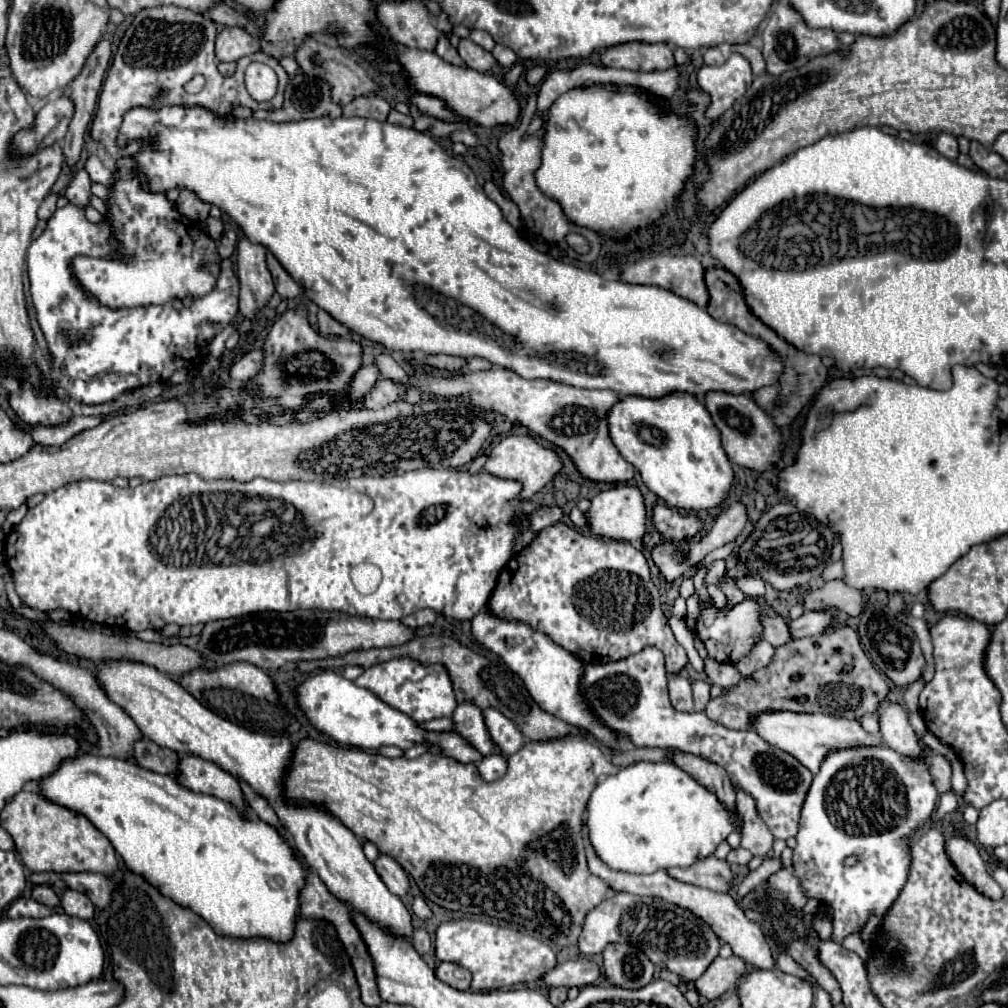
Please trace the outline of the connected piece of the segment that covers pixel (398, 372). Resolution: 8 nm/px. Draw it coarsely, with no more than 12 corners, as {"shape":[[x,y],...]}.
{"shape":[[389,355],[373,361],[387,381],[409,385],[407,373]]}

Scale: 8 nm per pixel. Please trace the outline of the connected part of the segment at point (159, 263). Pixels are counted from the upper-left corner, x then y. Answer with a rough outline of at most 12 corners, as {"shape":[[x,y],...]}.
{"shape":[[121,157],[109,223],[129,261],[73,259],[107,307],[211,291],[215,241]]}

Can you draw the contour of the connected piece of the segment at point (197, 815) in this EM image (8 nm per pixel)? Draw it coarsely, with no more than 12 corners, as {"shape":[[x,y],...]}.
{"shape":[[81,753],[39,793],[219,935],[293,935],[275,827]]}

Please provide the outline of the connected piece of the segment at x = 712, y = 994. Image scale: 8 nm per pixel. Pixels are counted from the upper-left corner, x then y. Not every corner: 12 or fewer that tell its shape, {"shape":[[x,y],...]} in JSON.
{"shape":[[737,955],[717,957],[695,989],[715,1001],[745,975],[747,963]]}

